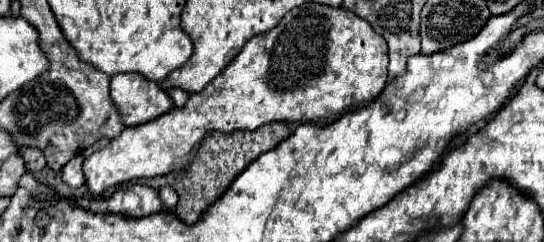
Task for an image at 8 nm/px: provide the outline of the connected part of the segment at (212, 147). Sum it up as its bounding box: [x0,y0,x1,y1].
[161,123,289,223]

